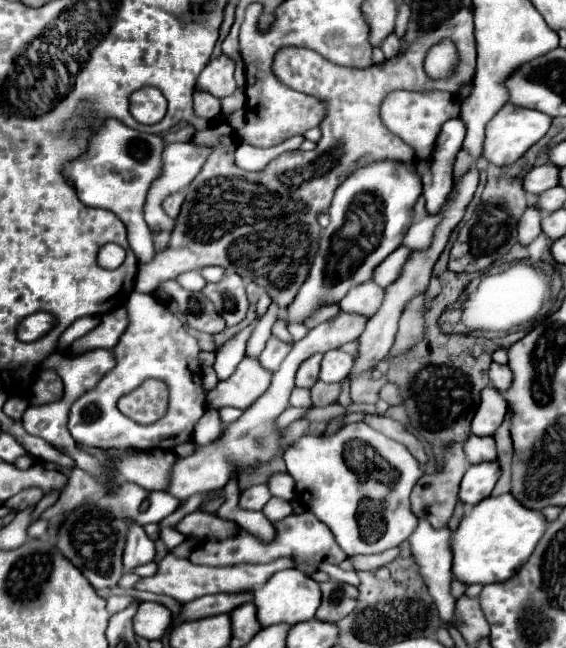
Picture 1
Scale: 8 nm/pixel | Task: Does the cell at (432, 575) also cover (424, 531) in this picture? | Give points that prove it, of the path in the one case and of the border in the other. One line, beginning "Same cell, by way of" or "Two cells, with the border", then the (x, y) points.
Same cell, by way of (426, 553)

